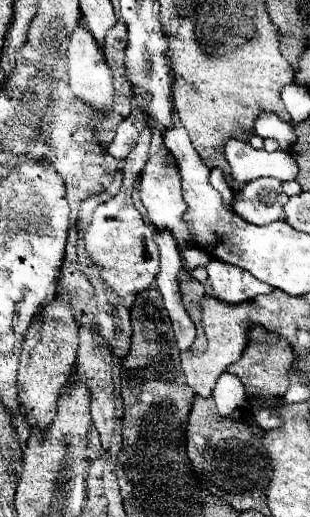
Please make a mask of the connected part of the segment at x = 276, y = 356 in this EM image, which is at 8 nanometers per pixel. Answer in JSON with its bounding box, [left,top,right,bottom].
[227,326,293,400]

